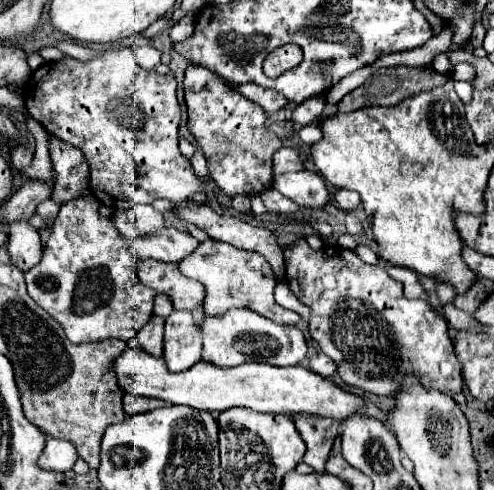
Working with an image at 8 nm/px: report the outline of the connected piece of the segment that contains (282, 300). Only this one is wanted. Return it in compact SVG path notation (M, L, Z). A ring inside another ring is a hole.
M279 281L275 287L274 297L276 302L289 310L293 310L302 319L308 321L311 315L311 310L309 307L305 306L299 299L289 290L289 287L285 282Z

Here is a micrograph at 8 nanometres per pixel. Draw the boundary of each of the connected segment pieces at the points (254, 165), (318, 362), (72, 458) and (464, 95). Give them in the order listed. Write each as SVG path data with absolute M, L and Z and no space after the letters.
M189 64L185 70L183 90L189 114L187 126L207 158L209 174L215 184L227 196L261 194L269 190L273 180L271 156L281 148L281 144L275 144L275 134L265 128L263 108L251 104L251 100L229 88L225 80L219 80L219 76L195 64Z
M319 352L317 356L311 358L311 370L321 374L321 376L325 376L325 378L329 378L329 376L333 376L337 372L337 364L329 356Z
M49 438L47 446L39 458L39 466L45 470L55 470L55 472L69 472L73 464L77 462L79 454L75 444L69 444L67 440L57 440Z
M453 80L453 88L455 92L459 94L459 98L467 104L467 100L471 100L471 92L473 92L473 84L469 82L459 82L459 80Z

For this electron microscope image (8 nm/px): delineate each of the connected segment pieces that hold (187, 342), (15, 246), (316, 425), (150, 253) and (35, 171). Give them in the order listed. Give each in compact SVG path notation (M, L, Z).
M187 310L171 312L165 320L165 354L171 372L189 370L201 360L201 332L193 314Z
M19 220L9 226L9 254L17 268L23 272L31 270L41 260L41 238L39 230L29 224L29 220Z
M293 416L297 432L301 434L303 442L307 444L307 452L303 462L313 466L315 472L323 472L327 456L331 452L333 440L337 436L339 422L327 420L321 416Z
M163 228L153 236L135 242L135 252L139 258L155 258L161 262L179 262L189 256L199 246L199 240L189 232L179 232L175 228Z
M27 120L27 124L29 124L29 130L33 132L35 140L37 140L37 148L35 148L31 168L27 168L27 172L23 172L23 174L27 178L39 178L39 180L45 180L45 182L53 182L51 158L49 158L49 148L47 148L47 132L35 120Z

